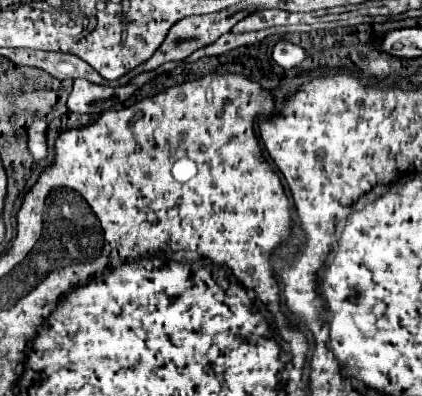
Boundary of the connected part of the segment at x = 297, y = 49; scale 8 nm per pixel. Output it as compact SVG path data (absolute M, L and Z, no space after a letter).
M277 42L275 48L273 48L273 60L281 66L281 68L295 68L299 66L303 60L305 60L305 50L297 44L291 44L291 42Z

